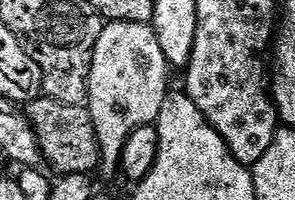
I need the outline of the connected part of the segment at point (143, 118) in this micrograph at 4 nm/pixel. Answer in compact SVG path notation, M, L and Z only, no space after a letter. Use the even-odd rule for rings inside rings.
M115 20L107 22L95 38L93 61L88 76L86 109L92 118L96 141L100 144L99 172L112 180L123 158L124 144L140 127L159 119L169 94L170 64L160 43L153 43L156 30L146 23Z

